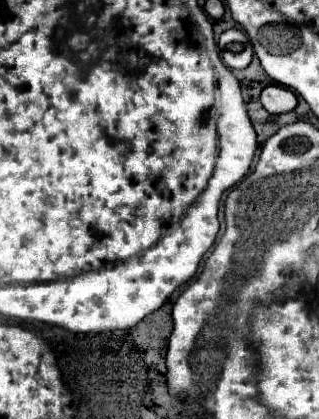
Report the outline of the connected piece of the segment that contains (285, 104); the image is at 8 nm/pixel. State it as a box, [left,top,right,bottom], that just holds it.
[259,86,297,114]

